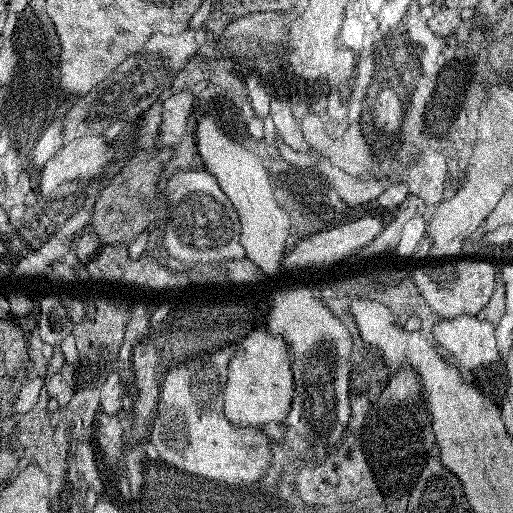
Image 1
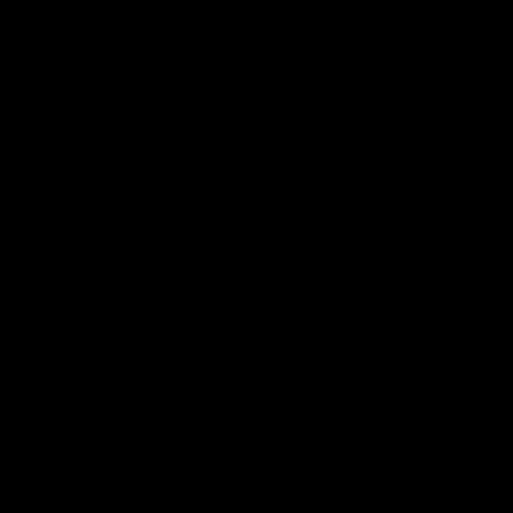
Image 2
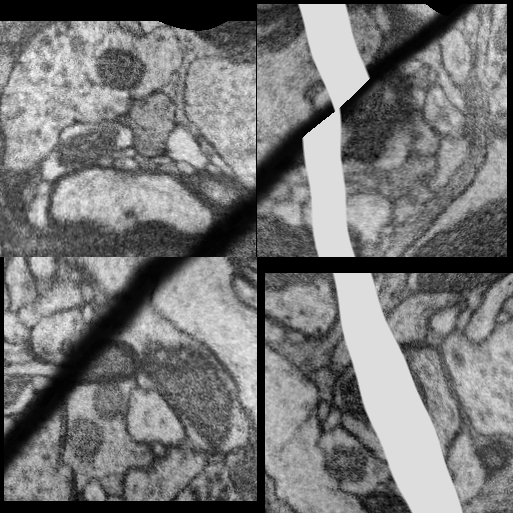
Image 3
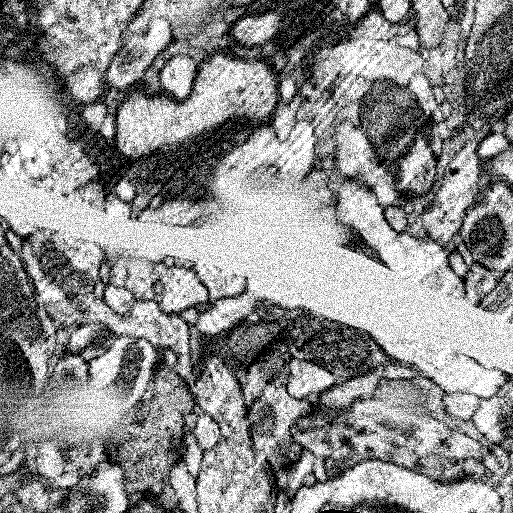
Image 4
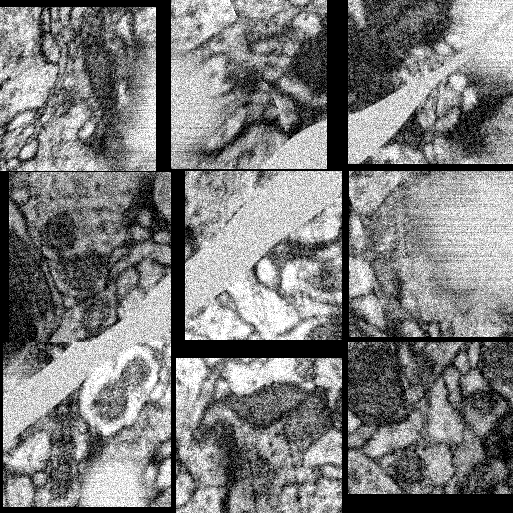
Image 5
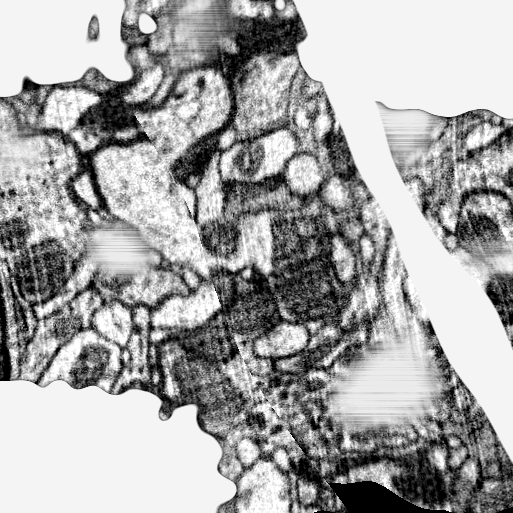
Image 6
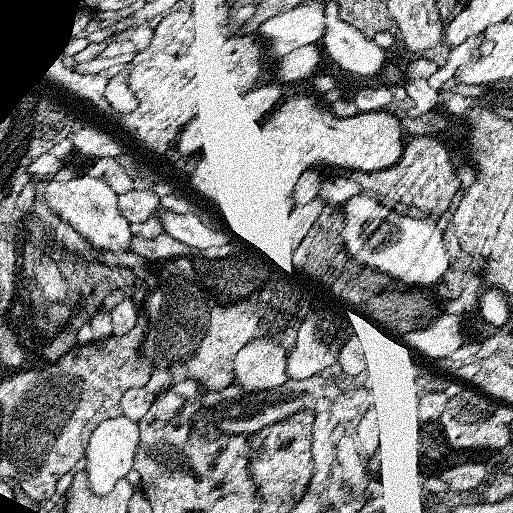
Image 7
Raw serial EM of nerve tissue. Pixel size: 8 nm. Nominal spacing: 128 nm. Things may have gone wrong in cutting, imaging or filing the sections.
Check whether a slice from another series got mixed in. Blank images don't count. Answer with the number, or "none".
none

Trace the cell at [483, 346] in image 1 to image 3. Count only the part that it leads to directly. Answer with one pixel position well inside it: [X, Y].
[364, 473]

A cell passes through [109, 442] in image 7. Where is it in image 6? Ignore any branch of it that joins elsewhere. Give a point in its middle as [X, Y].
[264, 498]

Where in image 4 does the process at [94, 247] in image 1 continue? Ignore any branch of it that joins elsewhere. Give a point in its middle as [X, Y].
[126, 191]

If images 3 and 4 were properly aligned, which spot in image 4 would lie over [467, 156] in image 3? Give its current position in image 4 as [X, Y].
[458, 4]

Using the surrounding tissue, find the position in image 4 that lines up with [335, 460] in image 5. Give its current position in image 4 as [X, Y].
[311, 384]

